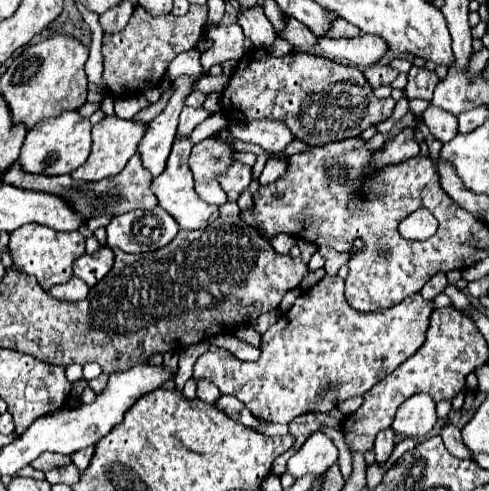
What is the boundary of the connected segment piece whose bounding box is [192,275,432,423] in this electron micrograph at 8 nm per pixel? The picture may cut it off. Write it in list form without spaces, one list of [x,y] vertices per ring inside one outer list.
[[[326,275],[318,285],[304,291],[286,315],[282,315],[264,335],[262,335],[262,355],[258,361],[238,361],[226,349],[216,353],[204,353],[194,365],[194,381],[208,379],[220,393],[234,395],[240,399],[256,417],[272,423],[290,423],[294,417],[308,411],[330,411],[340,401],[356,395],[364,395],[372,385],[376,385],[384,375],[392,373],[406,355],[414,355],[424,343],[428,329],[428,319],[432,313],[432,301],[424,301],[420,293],[406,297],[402,303],[382,309],[382,311],[356,311],[346,303],[344,279]]]

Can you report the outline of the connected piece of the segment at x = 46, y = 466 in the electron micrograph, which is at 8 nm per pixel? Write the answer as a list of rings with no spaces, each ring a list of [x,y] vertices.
[[[42,455],[32,463],[32,467],[40,469],[40,471],[50,471],[54,467],[64,467],[68,463],[70,463],[70,457],[66,457],[66,455],[64,455],[64,459],[62,459],[62,455]]]

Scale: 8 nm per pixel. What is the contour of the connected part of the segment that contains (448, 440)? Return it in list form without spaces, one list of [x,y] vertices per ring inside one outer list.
[[[456,425],[444,427],[444,431],[442,431],[440,435],[442,435],[442,439],[444,439],[446,449],[448,449],[452,455],[456,455],[458,459],[472,459],[472,453],[470,453],[470,449],[462,443],[462,433],[460,433],[460,429],[458,429]]]

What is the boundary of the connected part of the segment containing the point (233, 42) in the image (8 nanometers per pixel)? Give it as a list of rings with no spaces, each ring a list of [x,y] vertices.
[[[212,25],[208,35],[208,39],[212,39],[212,47],[208,51],[202,53],[202,67],[204,73],[208,73],[208,69],[212,65],[220,65],[228,59],[240,59],[244,53],[244,35],[240,31],[240,25]]]

